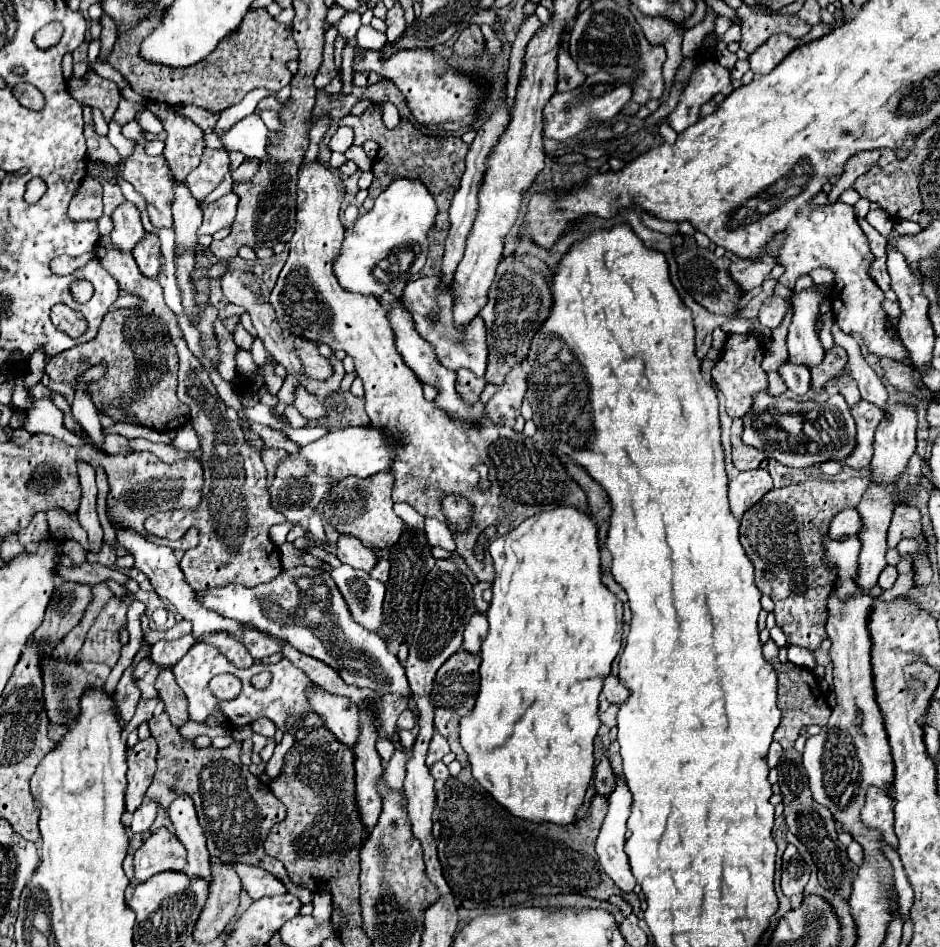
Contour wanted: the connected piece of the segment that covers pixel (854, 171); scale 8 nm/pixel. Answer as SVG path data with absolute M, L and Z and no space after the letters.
M860 151L856 155L852 155L848 159L848 163L846 163L844 173L840 175L840 179L834 183L832 191L828 193L828 201L836 203L838 197L840 197L840 193L846 191L846 189L850 189L854 185L856 177L860 177L862 173L866 173L870 169L870 165L874 165L878 161L878 157L880 157L880 151Z

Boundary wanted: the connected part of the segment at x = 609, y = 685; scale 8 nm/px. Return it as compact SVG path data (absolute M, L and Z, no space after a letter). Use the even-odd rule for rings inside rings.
M608 675L608 677L606 677L602 693L606 695L608 703L612 703L612 705L622 705L624 699L628 699L628 695L630 695L628 689L626 689L626 687L618 681L618 677L614 677L614 675Z

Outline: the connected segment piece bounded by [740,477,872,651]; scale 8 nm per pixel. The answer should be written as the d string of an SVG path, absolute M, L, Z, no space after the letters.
M868 477L846 481L804 481L766 493L740 521L740 541L754 563L756 585L774 601L776 625L780 625L790 645L818 649L826 639L826 601L834 585L834 573L824 563L822 535L830 521L848 507L858 507L862 495L872 485Z

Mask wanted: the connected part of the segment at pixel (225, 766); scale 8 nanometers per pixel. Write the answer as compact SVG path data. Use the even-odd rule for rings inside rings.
M166 713L152 717L150 733L158 741L158 769L152 779L152 785L146 791L148 799L156 799L164 809L178 797L180 793L188 793L194 801L198 819L202 823L204 835L208 839L210 855L218 855L226 859L226 855L234 855L236 863L260 865L280 881L284 881L286 889L294 893L302 903L312 901L312 893L294 881L290 881L288 871L280 861L264 853L264 839L270 833L272 825L282 821L286 815L286 807L272 795L270 787L256 779L248 767L240 763L240 749L216 749L216 747L194 747L194 741L184 739L168 719Z

